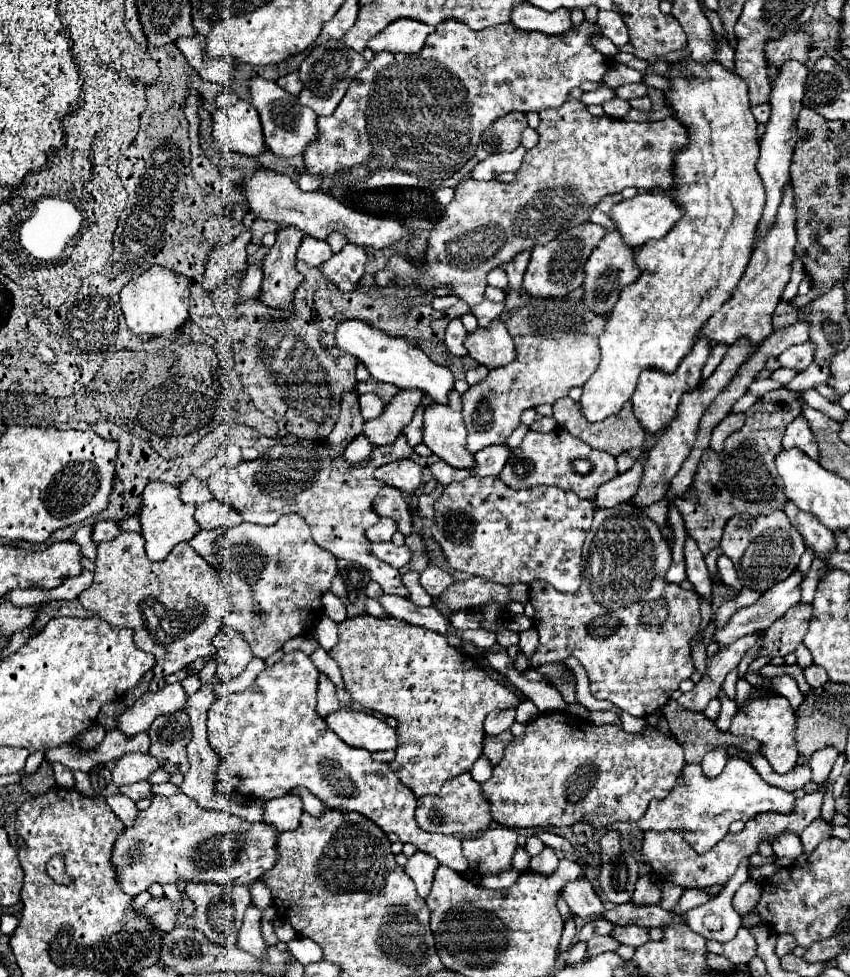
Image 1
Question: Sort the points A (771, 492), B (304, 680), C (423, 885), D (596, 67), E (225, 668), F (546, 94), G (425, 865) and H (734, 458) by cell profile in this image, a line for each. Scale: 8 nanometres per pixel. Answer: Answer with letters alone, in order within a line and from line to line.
A H
B
C G
D F
E

